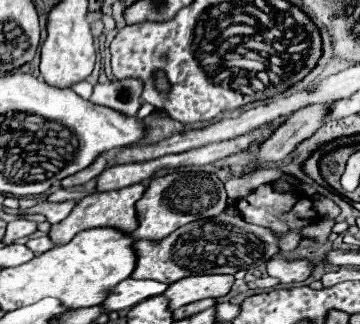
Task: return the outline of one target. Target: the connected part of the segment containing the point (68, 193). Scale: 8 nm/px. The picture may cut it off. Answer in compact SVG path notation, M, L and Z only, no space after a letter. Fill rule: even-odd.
M59 187L55 191L53 191L52 194L50 194L47 199L50 202L60 202L60 201L69 200L69 199L75 199L79 201L81 198L96 192L97 191L95 189L93 189L90 193L86 193L83 191L80 192L79 189L72 190L72 189L64 189Z

